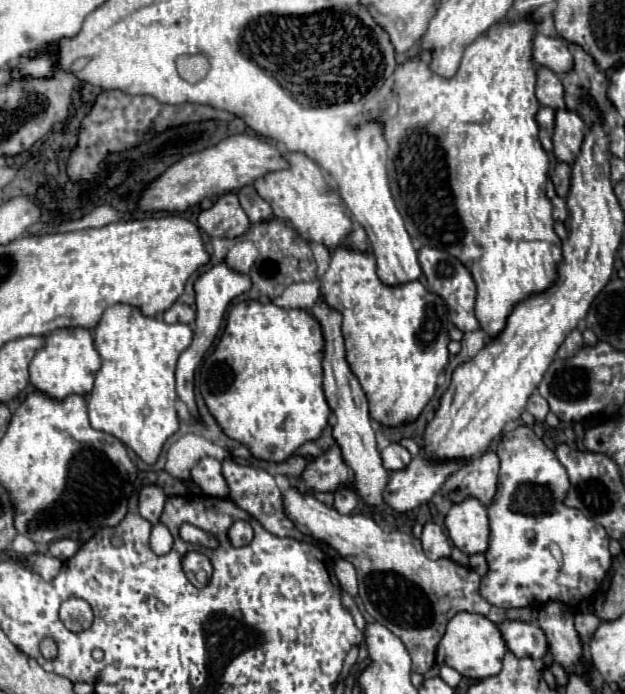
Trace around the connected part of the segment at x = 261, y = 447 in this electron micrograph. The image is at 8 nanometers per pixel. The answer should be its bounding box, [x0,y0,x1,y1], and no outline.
[200,302,332,462]

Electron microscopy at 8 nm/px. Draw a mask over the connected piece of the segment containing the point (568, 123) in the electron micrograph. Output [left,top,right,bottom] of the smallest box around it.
[554,110,586,164]

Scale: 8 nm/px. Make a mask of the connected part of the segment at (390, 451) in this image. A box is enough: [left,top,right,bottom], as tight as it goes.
[380,442,410,472]

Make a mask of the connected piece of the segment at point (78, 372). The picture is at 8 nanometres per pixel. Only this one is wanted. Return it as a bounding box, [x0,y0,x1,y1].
[30,328,102,398]

